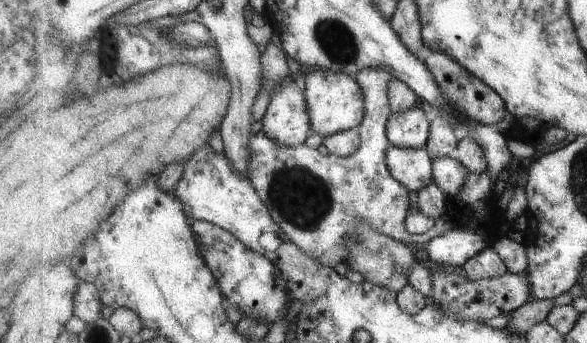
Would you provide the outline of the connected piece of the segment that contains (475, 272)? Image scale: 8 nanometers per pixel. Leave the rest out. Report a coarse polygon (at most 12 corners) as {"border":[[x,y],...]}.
{"border":[[492,246],[463,267],[472,281],[509,272],[506,260]]}

